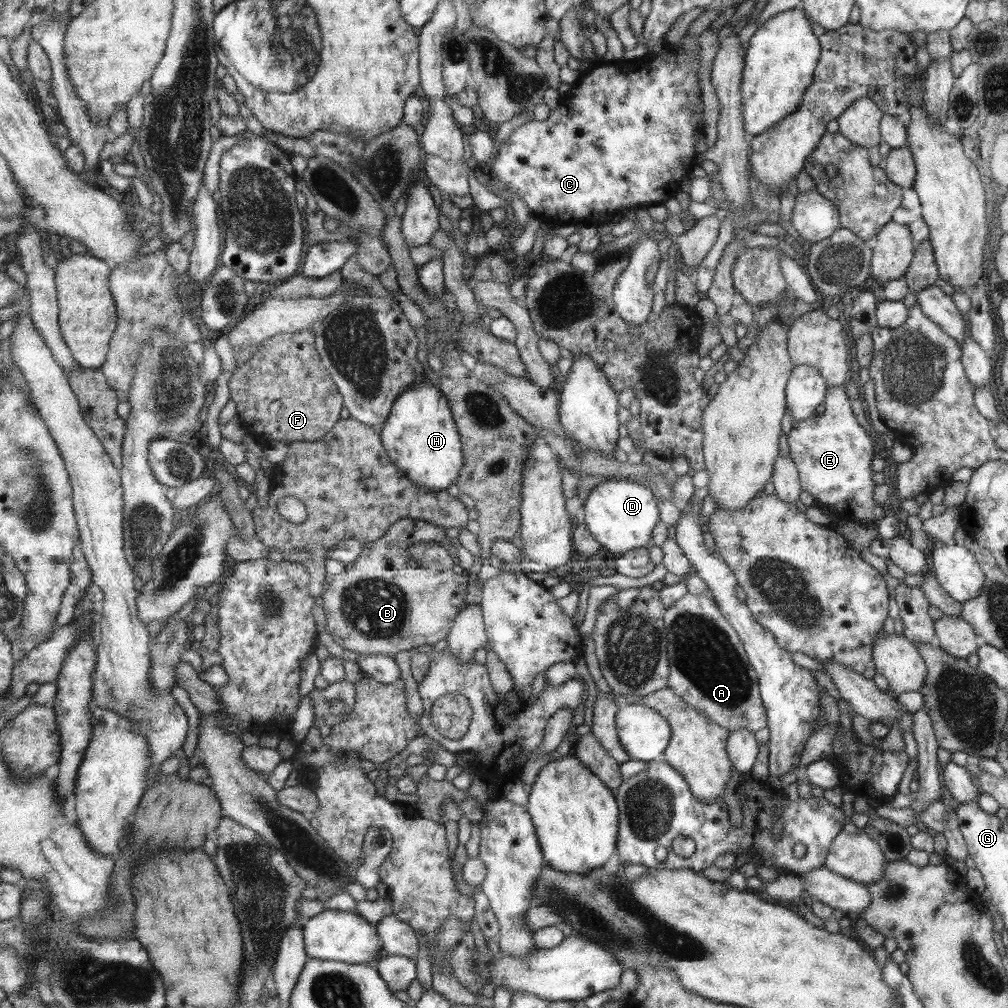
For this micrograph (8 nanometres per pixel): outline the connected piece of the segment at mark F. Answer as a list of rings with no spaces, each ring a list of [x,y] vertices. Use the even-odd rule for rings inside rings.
[[[314,330],[284,332],[268,338],[257,349],[251,360],[239,365],[230,378],[230,399],[238,407],[239,419],[253,435],[263,435],[269,441],[278,441],[290,446],[300,441],[318,442],[335,429],[345,408],[344,398],[334,378],[322,366],[322,356],[316,347]]]

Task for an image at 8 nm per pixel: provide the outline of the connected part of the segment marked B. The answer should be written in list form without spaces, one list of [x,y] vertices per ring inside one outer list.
[[[402,519],[397,523],[393,523],[387,530],[373,542],[365,544],[362,555],[353,563],[343,563],[343,571],[338,575],[334,575],[330,578],[330,589],[323,593],[322,600],[327,615],[325,630],[332,636],[334,641],[338,643],[343,649],[353,651],[359,656],[361,654],[383,654],[383,656],[394,657],[394,655],[401,651],[409,651],[415,647],[421,647],[423,645],[435,645],[438,640],[446,638],[447,633],[454,624],[457,614],[463,607],[470,605],[467,603],[467,584],[471,584],[471,572],[467,568],[463,568],[463,564],[453,566],[447,571],[435,571],[435,568],[425,568],[418,564],[417,558],[411,557],[407,552],[407,546],[414,542],[429,541],[437,542],[440,546],[447,546],[445,542],[444,529],[434,524],[421,521],[418,519]]]

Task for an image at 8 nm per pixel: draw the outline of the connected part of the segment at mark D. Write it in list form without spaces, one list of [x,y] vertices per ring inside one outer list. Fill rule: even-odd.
[[[605,480],[590,489],[583,503],[583,521],[591,536],[610,556],[647,546],[651,528],[657,522],[657,506],[650,489],[644,485],[623,480]]]

